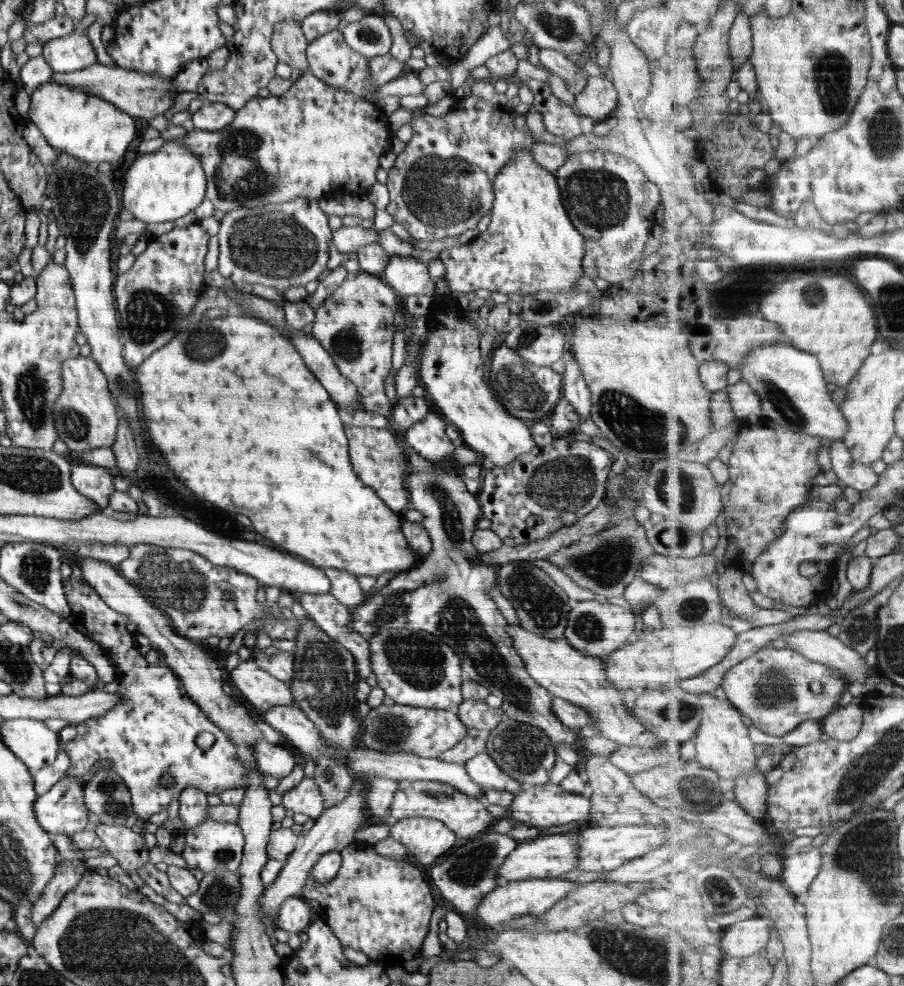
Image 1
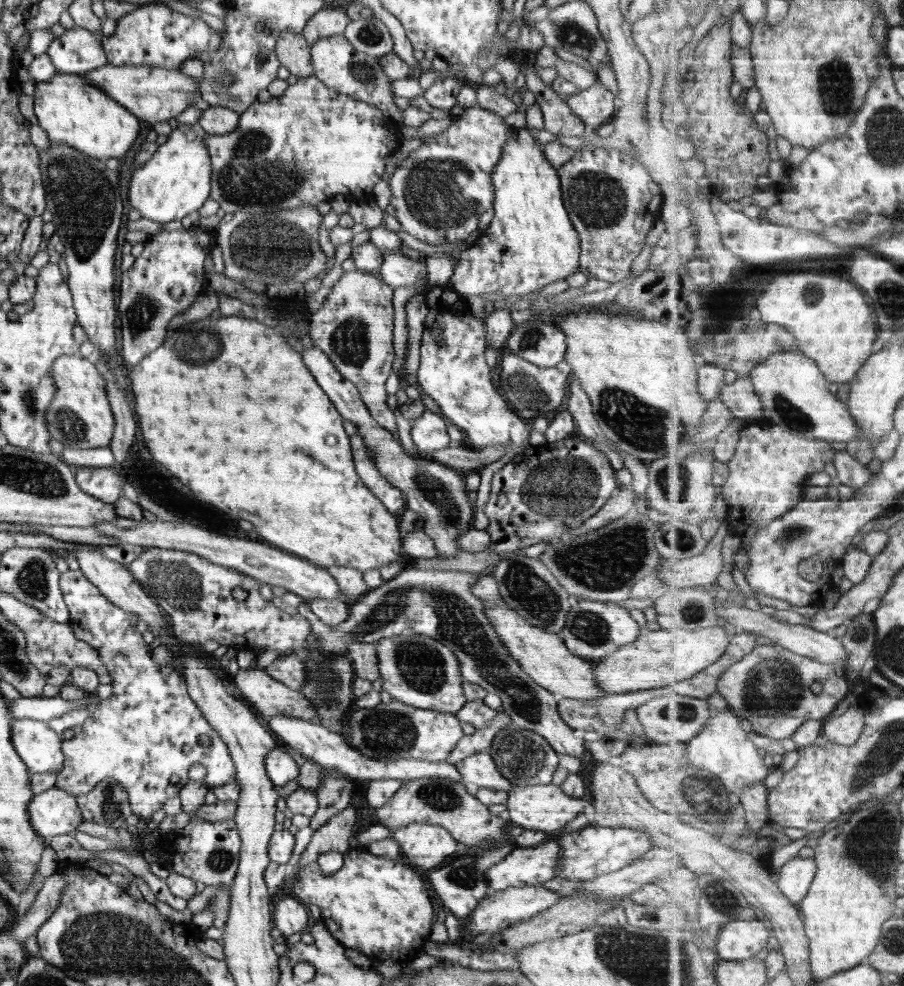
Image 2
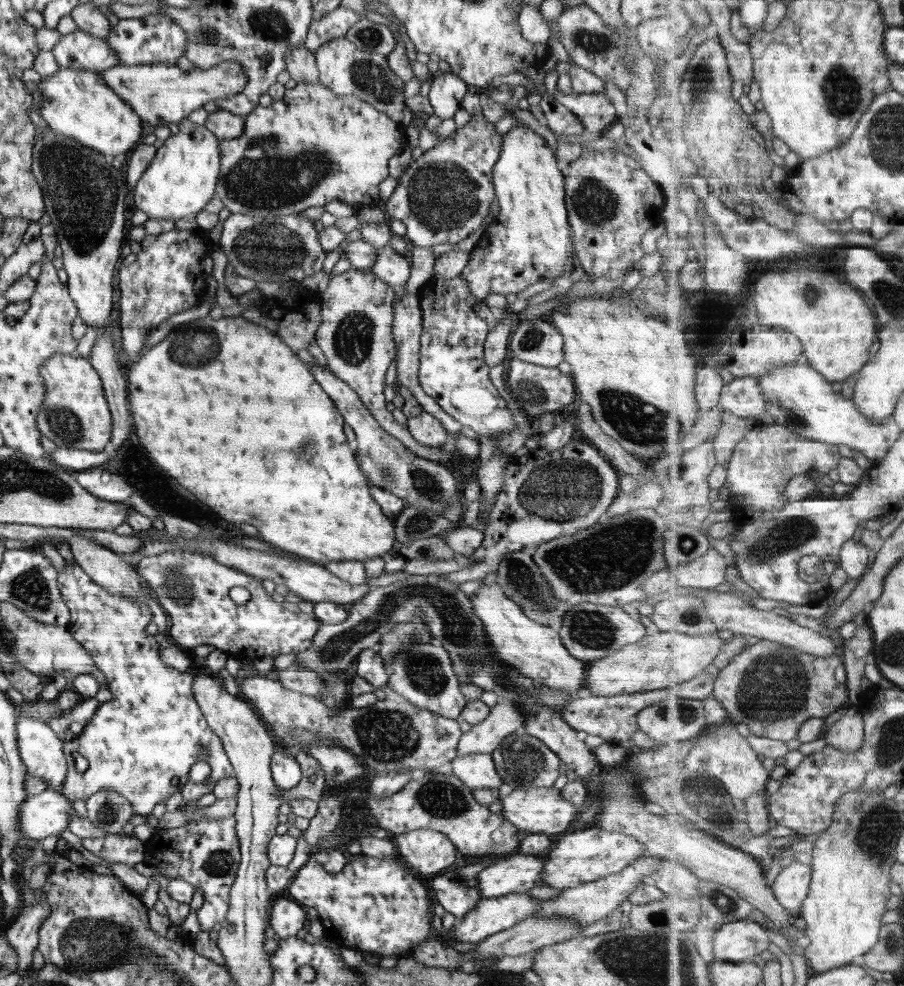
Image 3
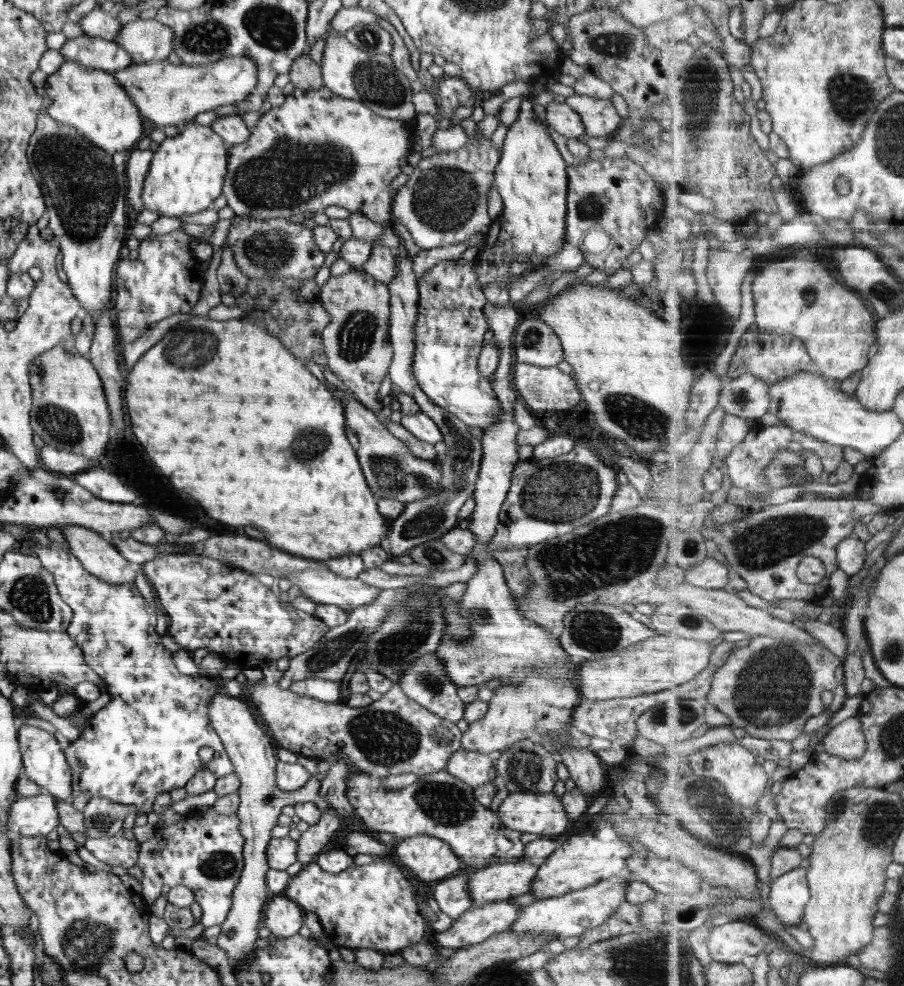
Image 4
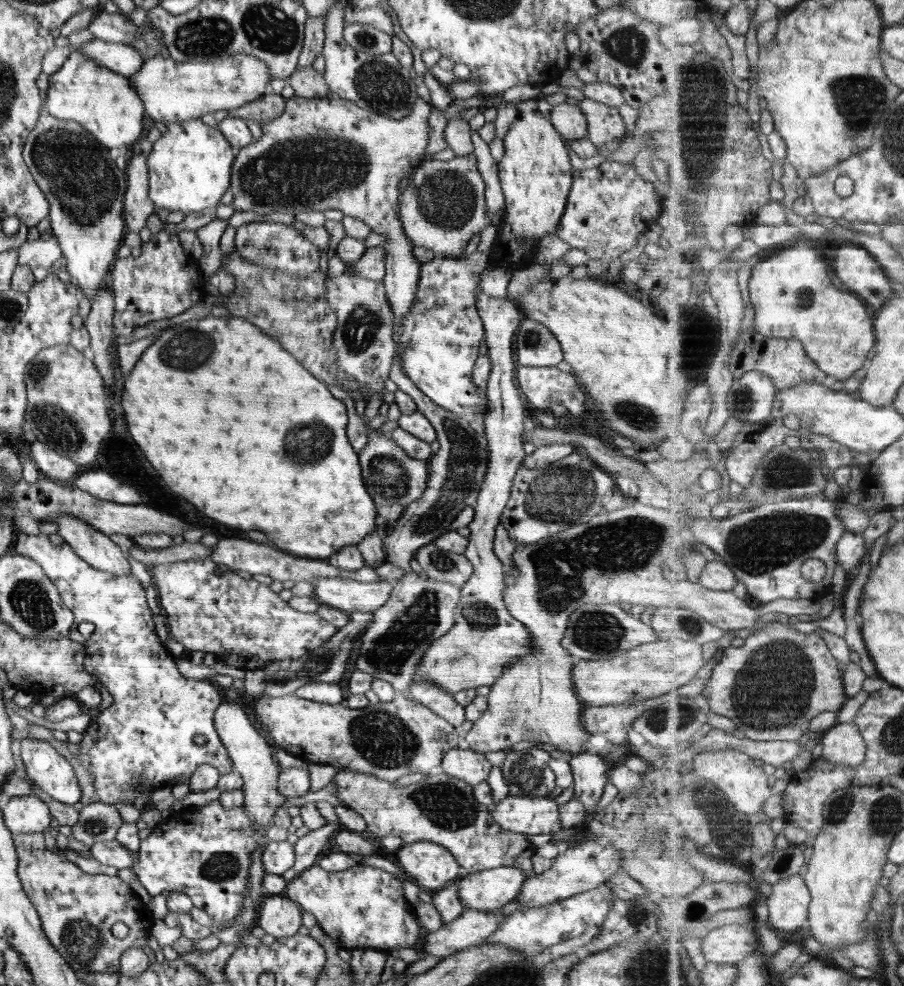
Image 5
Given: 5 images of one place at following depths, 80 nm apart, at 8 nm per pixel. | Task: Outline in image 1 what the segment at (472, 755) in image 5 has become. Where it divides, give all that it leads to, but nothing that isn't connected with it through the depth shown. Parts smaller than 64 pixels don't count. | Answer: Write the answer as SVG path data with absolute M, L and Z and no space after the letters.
M482 752L465 762L465 769L474 782L484 790L507 790L513 793L521 791L525 785L508 776L486 752Z

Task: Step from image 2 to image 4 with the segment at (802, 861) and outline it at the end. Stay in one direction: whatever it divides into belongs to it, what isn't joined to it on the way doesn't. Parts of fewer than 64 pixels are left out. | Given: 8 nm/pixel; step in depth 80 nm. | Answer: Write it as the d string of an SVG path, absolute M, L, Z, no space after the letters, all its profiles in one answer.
M798 867L772 884L771 909L784 925L799 926L806 922L806 910L813 898L808 870L809 867Z

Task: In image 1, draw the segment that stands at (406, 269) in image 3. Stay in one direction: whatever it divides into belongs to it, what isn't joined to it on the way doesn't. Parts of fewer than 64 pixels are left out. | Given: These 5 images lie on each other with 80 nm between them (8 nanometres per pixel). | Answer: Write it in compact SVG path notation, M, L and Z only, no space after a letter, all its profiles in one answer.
M391 257L388 266L379 275L399 295L412 294L432 295L435 282L429 273L428 264L414 257Z

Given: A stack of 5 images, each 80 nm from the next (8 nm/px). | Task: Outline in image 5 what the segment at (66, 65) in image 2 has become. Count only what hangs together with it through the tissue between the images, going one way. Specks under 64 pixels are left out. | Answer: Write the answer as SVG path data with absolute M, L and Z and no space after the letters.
M94 38L94 40L90 40L90 42L85 42L79 47L70 46L72 50L77 49L80 52L83 52L87 58L93 60L96 64L100 66L105 66L122 76L128 77L133 75L135 72L138 72L138 69L142 66L142 63L146 58L142 58L140 53L132 47L130 44L124 43L111 43L106 42L104 40L100 40L98 38Z

